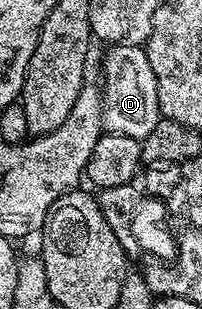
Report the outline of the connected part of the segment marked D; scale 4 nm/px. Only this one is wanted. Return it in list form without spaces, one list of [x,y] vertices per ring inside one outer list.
[[[114,44],[107,50],[110,51],[102,62],[100,77],[103,131],[144,139],[162,117],[156,92],[156,72],[152,72],[152,64],[148,64],[148,56],[142,46]]]

